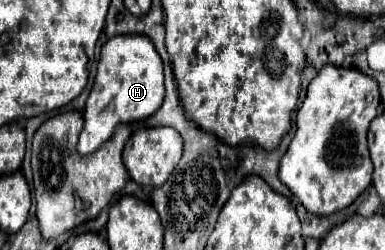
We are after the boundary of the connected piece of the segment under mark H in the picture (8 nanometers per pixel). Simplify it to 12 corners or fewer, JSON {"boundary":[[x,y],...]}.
{"boundary":[[115,36],[101,48],[79,154],[165,98],[153,42]]}

